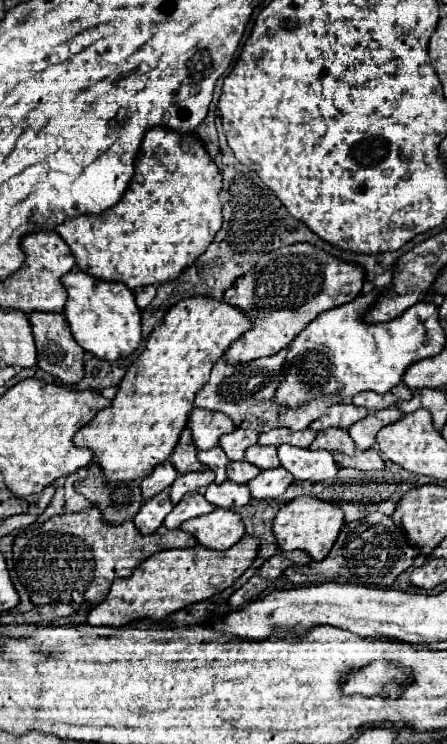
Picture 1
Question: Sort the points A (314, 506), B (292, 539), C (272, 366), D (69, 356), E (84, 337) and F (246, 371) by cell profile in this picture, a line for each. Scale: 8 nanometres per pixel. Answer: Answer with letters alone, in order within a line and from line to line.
A B
C F
D
E

